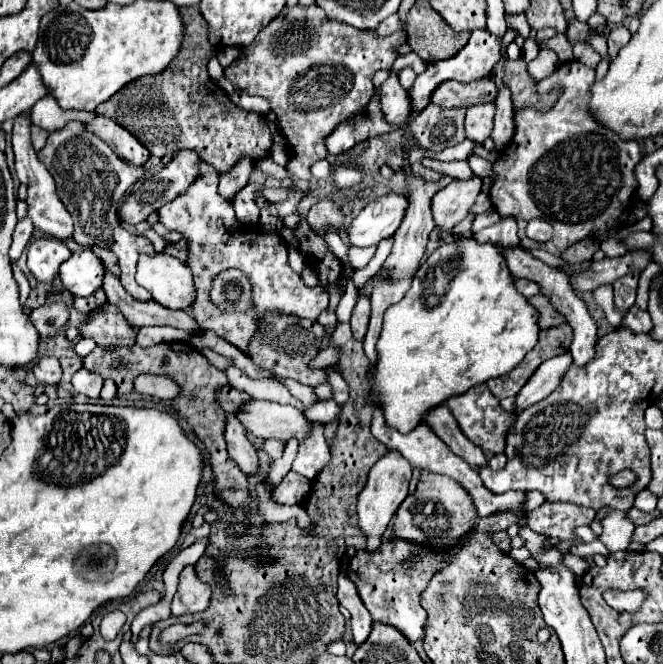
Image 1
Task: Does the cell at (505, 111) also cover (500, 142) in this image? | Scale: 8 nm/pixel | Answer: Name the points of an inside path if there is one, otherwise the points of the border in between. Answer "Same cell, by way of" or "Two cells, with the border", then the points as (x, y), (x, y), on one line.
Same cell, by way of (500, 139)

